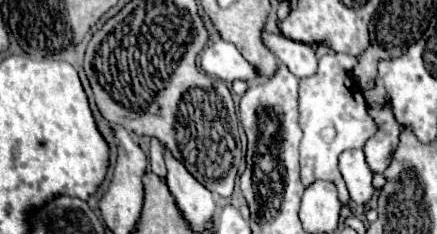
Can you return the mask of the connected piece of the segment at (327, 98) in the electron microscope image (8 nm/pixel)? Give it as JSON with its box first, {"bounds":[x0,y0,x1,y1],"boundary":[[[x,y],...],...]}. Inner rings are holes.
{"bounds":[298,54,376,204],"boundary":[[[348,54],[322,56],[316,74],[300,80],[300,94],[298,94],[298,112],[300,112],[298,124],[304,132],[300,142],[302,184],[310,186],[316,178],[328,178],[330,182],[336,182],[338,198],[342,204],[348,202],[348,190],[346,186],[342,186],[340,172],[336,170],[336,158],[344,150],[362,148],[364,142],[376,132],[376,124],[368,116],[362,92],[352,88],[356,86],[356,82],[352,80],[354,66],[356,58]]]}

